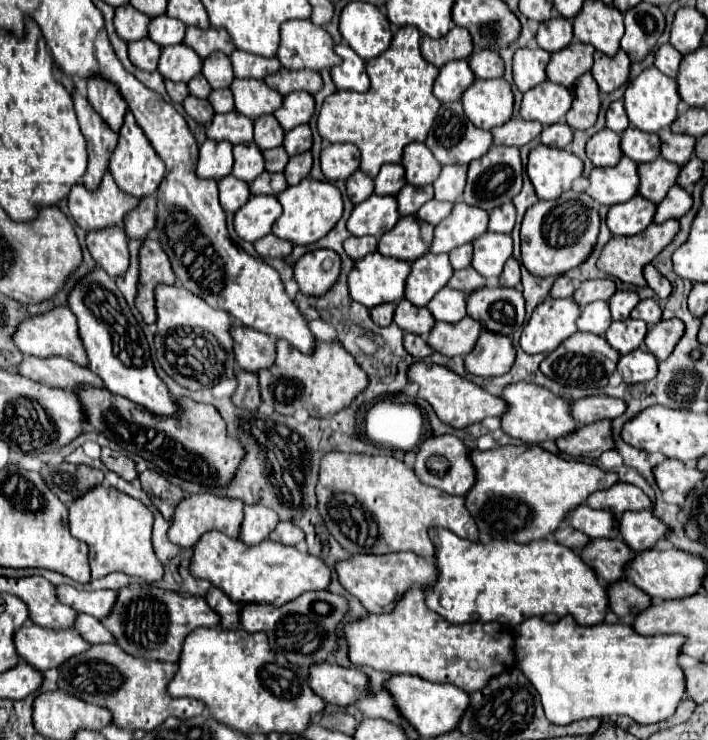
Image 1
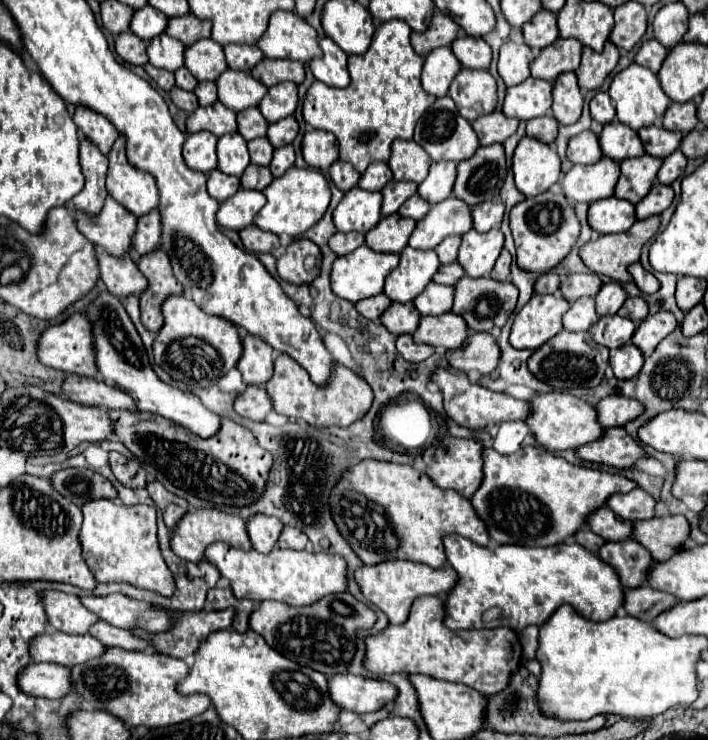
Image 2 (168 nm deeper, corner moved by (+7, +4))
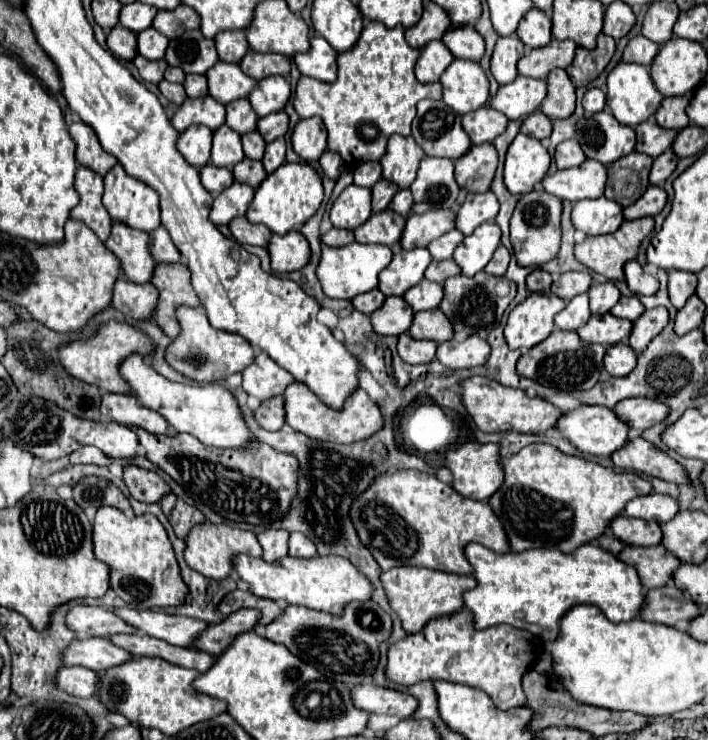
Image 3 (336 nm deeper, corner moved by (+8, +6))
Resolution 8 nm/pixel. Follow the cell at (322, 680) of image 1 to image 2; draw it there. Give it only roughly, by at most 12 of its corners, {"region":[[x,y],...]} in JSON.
{"region":[[360,675],[328,679],[342,709],[372,713],[394,703],[398,689]]}

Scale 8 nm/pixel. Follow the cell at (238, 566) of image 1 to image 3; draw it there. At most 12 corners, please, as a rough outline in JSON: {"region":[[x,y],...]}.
{"region":[[233,557],[255,597],[339,615],[371,599],[345,557]]}

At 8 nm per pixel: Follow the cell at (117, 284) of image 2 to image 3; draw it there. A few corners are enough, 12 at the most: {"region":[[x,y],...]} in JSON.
{"region":[[119,277],[113,307],[135,319],[149,319],[159,293],[151,283]]}

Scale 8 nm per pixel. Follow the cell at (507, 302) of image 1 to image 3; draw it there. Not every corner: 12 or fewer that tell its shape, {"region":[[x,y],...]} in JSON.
{"region":[[449,277],[439,309],[455,339],[487,337],[515,297],[497,277]]}

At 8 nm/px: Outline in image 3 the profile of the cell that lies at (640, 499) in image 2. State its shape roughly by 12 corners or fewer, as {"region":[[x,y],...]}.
{"region":[[649,493],[631,499],[625,515],[669,521],[679,511],[669,495]]}

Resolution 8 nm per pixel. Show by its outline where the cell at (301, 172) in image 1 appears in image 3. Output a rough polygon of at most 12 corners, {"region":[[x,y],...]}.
{"region":[[285,139],[267,145],[263,167],[273,173],[285,163]]}

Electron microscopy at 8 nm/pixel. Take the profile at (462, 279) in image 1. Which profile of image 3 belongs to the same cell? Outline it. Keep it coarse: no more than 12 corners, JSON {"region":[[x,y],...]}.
{"region":[[453,259],[431,261],[425,279],[443,283],[459,275]]}

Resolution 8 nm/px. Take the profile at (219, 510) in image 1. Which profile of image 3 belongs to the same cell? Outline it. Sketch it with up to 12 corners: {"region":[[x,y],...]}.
{"region":[[201,523],[185,561],[209,579],[229,577],[235,553],[261,557],[251,531]]}

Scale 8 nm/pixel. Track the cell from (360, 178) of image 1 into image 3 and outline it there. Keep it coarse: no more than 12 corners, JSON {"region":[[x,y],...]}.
{"region":[[325,151],[319,163],[327,177],[339,177],[343,161],[337,153]]}

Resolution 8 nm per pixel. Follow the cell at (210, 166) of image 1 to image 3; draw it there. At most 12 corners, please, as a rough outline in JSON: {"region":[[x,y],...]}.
{"region":[[191,125],[177,149],[193,167],[209,163],[213,133]]}

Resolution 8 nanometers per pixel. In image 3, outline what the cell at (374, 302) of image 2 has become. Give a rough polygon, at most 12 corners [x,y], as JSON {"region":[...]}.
{"region":[[379,289],[353,297],[353,307],[365,315],[385,301]]}

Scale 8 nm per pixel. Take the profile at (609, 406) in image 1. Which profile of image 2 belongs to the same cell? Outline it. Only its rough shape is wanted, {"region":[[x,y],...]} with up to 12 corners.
{"region":[[610,395],[596,405],[602,427],[624,427],[644,413],[630,397]]}

